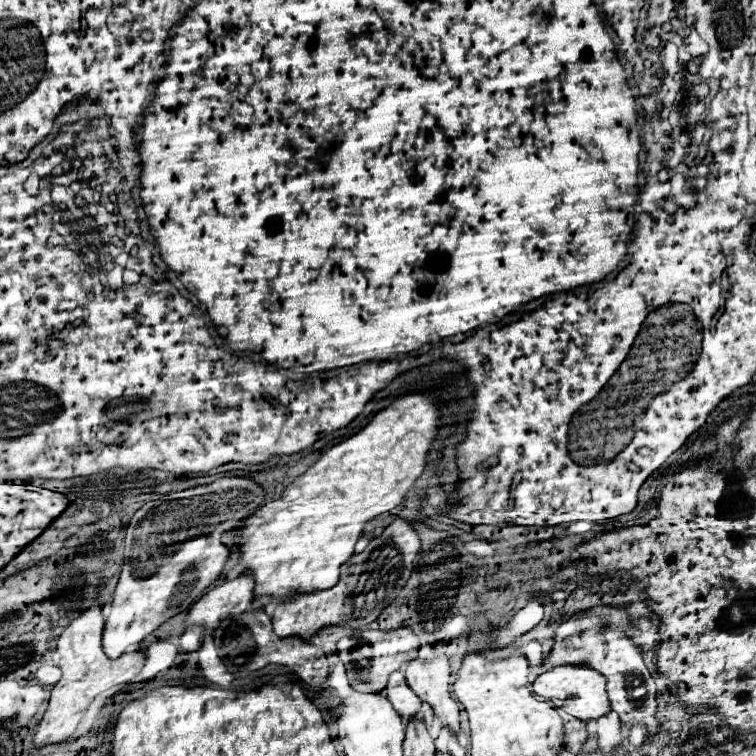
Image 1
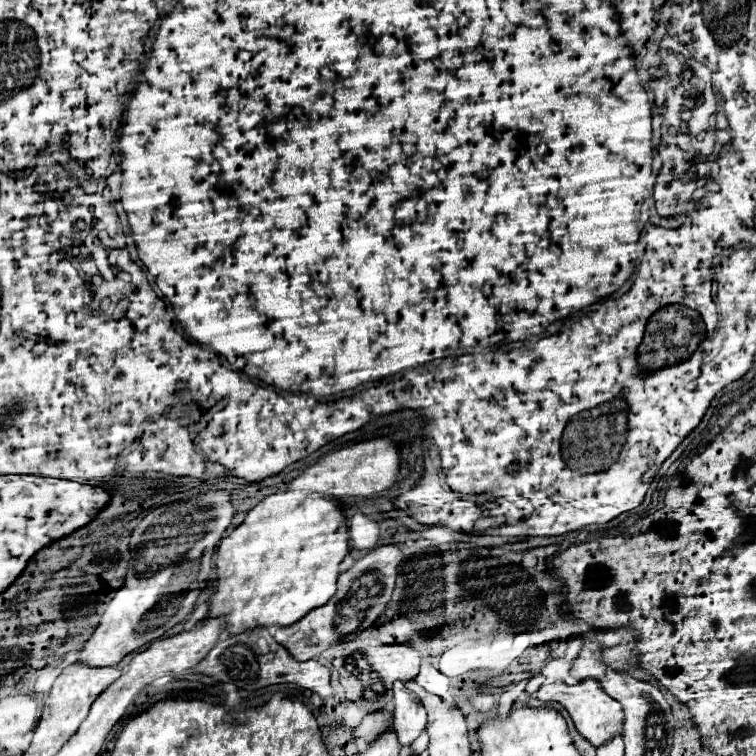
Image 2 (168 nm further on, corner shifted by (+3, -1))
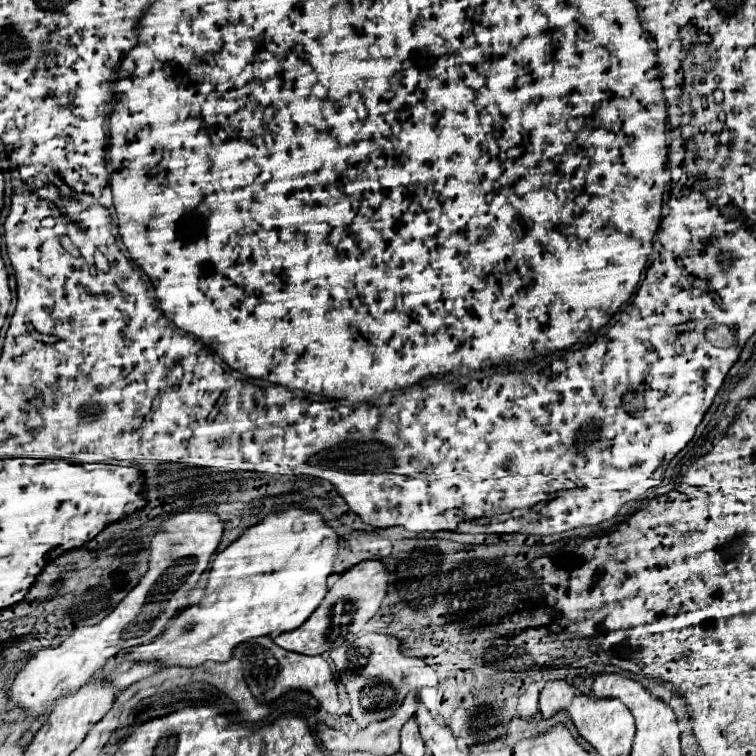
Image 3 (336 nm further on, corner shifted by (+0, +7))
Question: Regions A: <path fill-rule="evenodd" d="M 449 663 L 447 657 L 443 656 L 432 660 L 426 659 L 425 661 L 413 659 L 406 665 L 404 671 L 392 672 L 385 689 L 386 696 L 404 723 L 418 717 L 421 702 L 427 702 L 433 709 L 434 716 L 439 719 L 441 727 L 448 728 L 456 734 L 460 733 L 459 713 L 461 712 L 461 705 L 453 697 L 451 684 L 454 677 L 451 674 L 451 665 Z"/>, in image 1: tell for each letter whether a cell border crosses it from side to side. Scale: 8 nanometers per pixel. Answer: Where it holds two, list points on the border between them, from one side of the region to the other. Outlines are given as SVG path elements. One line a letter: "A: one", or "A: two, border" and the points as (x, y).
A: two, border (404, 671), (403, 675), (406, 684), (422, 701)

